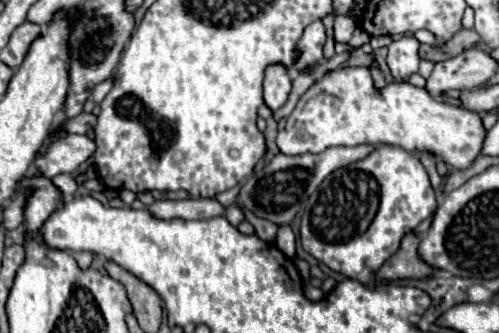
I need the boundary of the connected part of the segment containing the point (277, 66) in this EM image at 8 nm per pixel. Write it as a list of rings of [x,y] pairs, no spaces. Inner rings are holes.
[[[273,63],[265,69],[265,81],[263,81],[263,99],[265,103],[275,111],[279,109],[291,91],[291,79],[289,69],[281,63]]]

